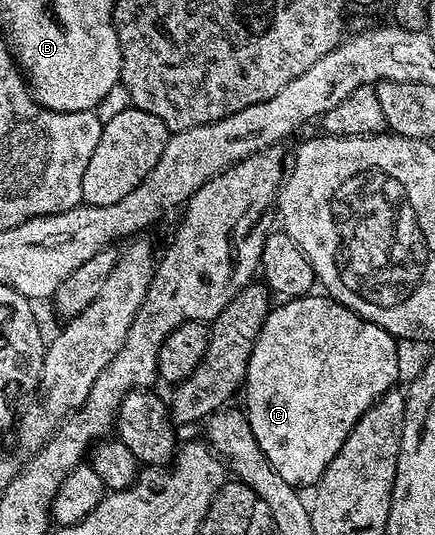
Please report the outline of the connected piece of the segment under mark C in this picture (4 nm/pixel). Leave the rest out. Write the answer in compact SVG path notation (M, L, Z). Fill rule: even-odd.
M311 293L279 304L268 313L248 361L244 410L252 425L252 437L256 437L256 445L260 445L272 469L276 469L288 485L310 489L322 478L332 457L340 453L340 445L344 445L356 421L397 384L394 382L398 379L399 344L394 336L380 329L380 325L360 317L325 294Z

